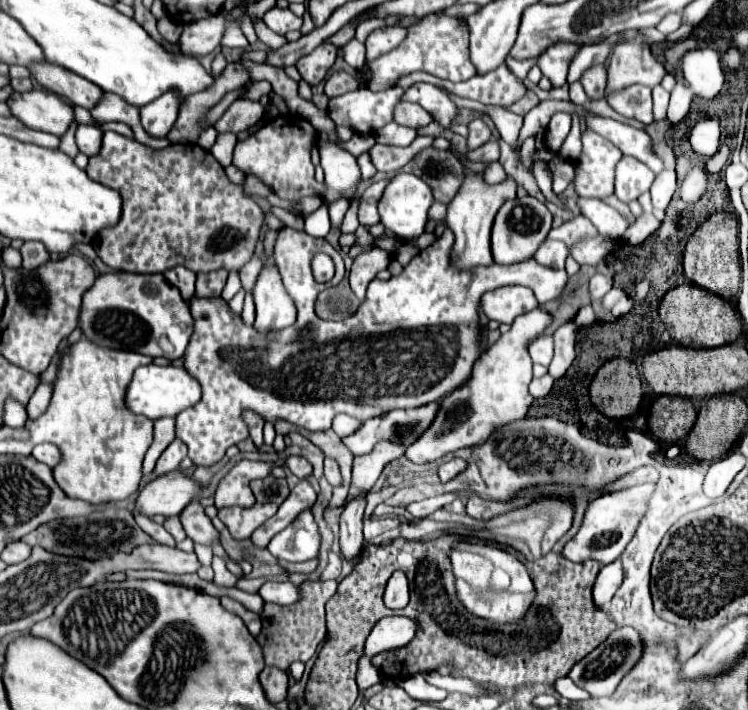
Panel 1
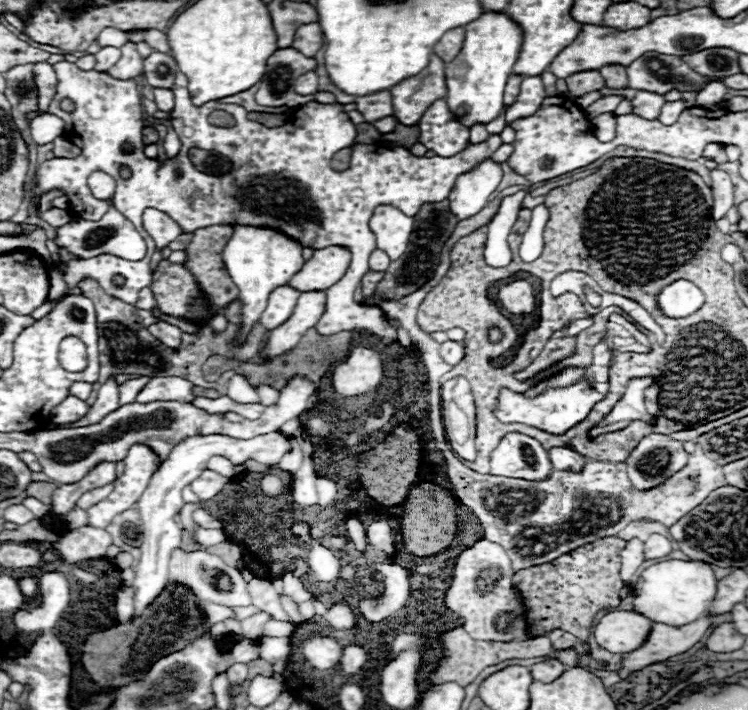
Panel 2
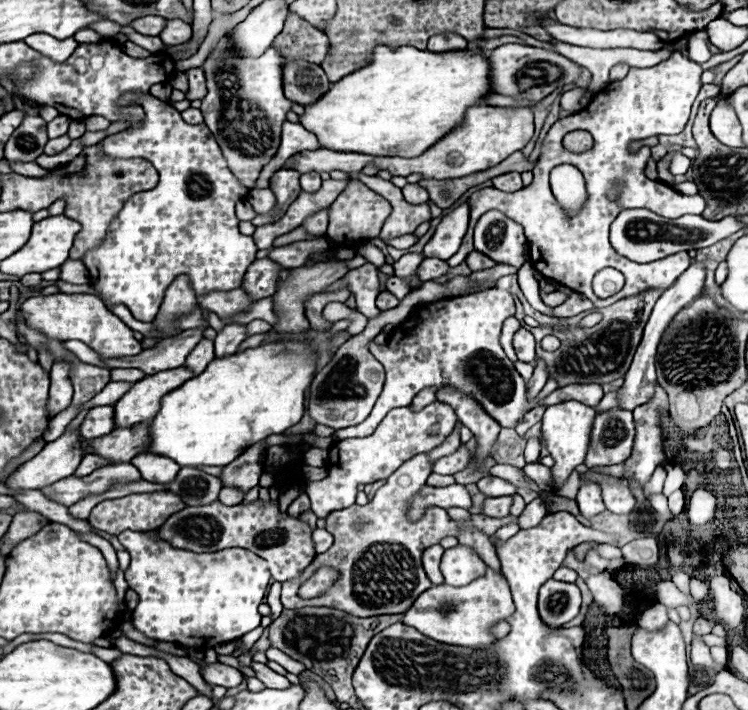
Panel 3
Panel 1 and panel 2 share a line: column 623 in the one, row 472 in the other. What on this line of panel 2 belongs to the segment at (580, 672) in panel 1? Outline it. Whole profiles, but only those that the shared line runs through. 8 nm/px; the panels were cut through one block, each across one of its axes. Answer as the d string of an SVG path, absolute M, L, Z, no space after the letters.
M650 434L640 440L626 460L626 472L636 490L650 490L672 478L688 464L682 442L666 434Z

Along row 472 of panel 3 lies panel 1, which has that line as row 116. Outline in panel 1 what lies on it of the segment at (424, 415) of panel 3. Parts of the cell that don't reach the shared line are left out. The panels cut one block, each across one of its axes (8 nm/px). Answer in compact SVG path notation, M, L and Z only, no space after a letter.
M368 88L348 92L328 102L328 116L336 126L346 126L356 134L374 134L392 120L392 108L400 102L402 88L372 92Z

